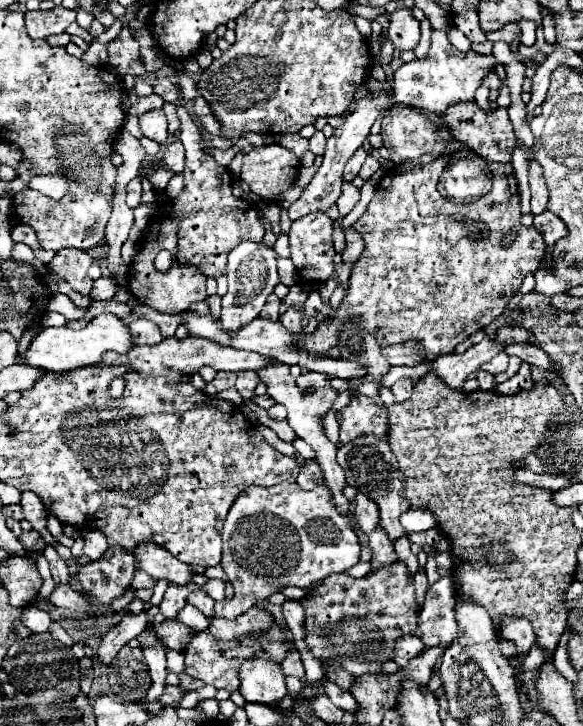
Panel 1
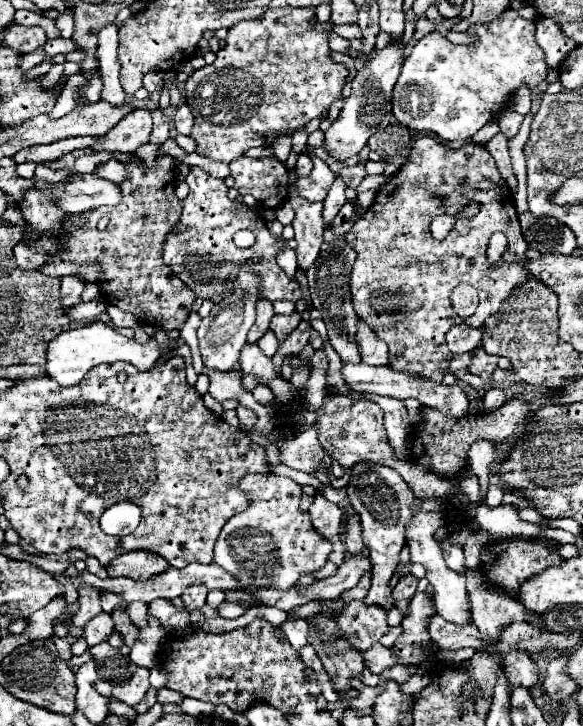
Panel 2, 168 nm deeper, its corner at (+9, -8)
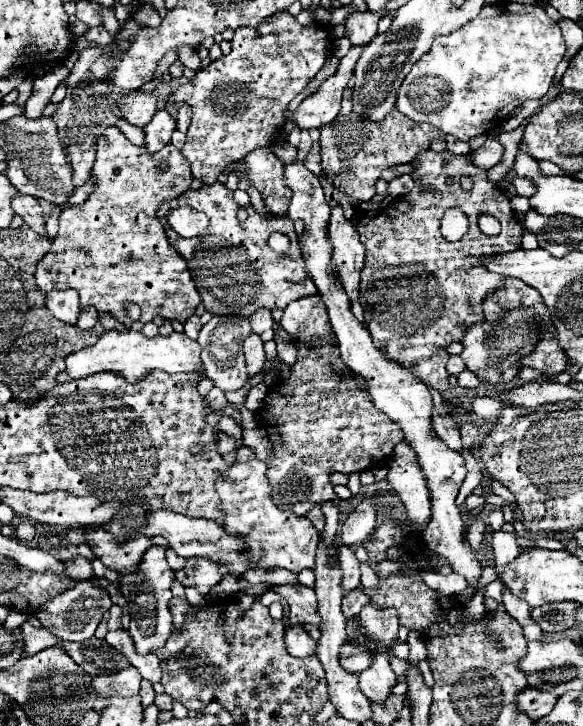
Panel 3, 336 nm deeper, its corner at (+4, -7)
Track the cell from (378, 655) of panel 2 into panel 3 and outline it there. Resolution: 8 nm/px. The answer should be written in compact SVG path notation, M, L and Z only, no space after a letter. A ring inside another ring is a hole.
M345 643L341 647L341 665L347 671L365 671L369 669L369 663L373 663L373 653L367 647Z

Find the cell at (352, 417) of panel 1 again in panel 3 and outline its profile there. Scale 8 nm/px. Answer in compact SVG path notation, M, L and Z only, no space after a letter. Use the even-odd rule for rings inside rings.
M319 295L301 297L301 299L293 301L293 303L289 303L287 309L283 311L283 317L281 317L279 323L281 323L281 325L285 327L285 331L295 339L295 347L297 347L297 351L299 351L299 357L297 357L297 363L291 367L291 377L289 377L287 381L277 381L277 383L269 389L269 393L267 393L265 401L263 401L263 407L259 409L257 417L259 417L261 425L265 427L269 439L271 439L271 443L273 443L273 457L267 459L267 465L269 465L269 469L267 469L267 477L269 477L269 483L271 483L271 487L273 487L271 497L273 497L273 501L275 501L279 507L283 507L283 509L293 509L297 515L305 515L305 513L307 513L315 503L333 501L333 485L329 483L329 475L331 475L333 471L351 475L351 473L361 473L361 471L367 471L367 469L383 467L383 465L389 461L389 455L393 453L393 447L403 439L403 431L401 431L401 427L397 427L397 423L393 423L393 421L391 421L383 411L379 411L379 409L373 405L373 399L369 399L369 393L361 391L361 389L353 383L353 377L343 379L343 377L335 375L333 369L347 369L347 367L345 367L345 363L339 359L337 339L335 339L335 335L333 335L331 323L329 323L329 319L327 319L327 315L325 315L325 305L321 303L321 297L319 297Z

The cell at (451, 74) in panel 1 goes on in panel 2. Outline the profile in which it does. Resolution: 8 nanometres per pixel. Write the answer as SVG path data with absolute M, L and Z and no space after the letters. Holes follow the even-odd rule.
M508 8L488 24L470 24L468 28L478 36L474 44L452 44L440 32L426 34L414 48L408 60L404 62L400 80L392 92L392 106L396 120L410 130L430 130L444 140L466 140L472 138L486 122L494 120L510 102L520 86L536 88L546 80L548 64L544 50L538 46L534 32L536 24L524 20L516 10Z

